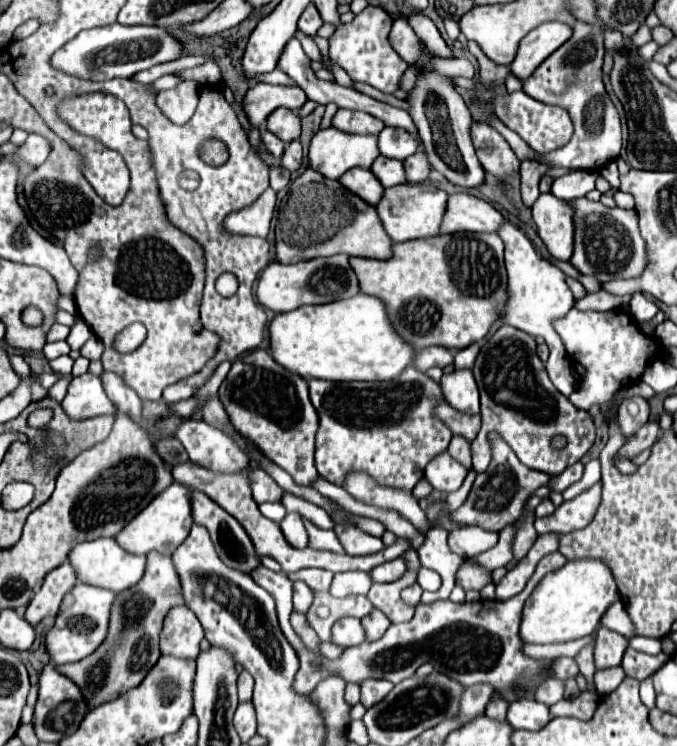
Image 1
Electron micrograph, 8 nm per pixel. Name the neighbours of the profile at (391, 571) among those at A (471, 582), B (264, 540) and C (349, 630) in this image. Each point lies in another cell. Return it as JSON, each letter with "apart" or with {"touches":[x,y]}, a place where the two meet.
{"A":"apart","B":{"touches":[384,561]},"C":"apart"}

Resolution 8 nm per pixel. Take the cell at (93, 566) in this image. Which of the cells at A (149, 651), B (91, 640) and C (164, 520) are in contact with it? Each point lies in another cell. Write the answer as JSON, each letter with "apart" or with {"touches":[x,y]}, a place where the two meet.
{"A":{"touches":[140,579]},"B":{"touches":[98,586]},"C":{"touches":[126,549]}}

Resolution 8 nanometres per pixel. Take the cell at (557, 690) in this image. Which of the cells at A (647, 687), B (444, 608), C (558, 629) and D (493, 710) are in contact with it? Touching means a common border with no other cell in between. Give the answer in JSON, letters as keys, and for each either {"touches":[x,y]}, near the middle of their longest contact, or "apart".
{"A":"apart","B":{"touches":[539,684]},"C":"apart","D":"apart"}

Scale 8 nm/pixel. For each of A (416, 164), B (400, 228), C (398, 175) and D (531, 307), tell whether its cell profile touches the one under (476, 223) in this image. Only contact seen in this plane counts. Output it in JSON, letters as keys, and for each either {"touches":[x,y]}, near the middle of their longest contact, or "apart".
{"A":"apart","B":{"touches":[443,214]},"C":"apart","D":{"touches":[501,226]}}

